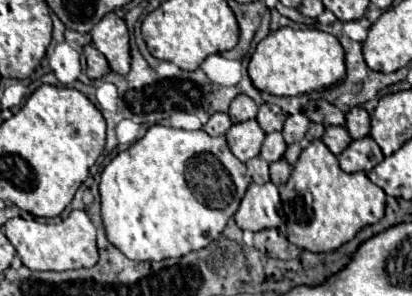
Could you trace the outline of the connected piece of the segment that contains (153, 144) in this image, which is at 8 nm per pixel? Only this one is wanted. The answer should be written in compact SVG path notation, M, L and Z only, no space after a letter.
M151 126L141 140L113 158L101 174L101 216L107 240L135 262L181 258L205 248L223 232L249 184L251 178L245 174L245 164L231 154L225 136L209 136L203 130L187 132L169 126Z

